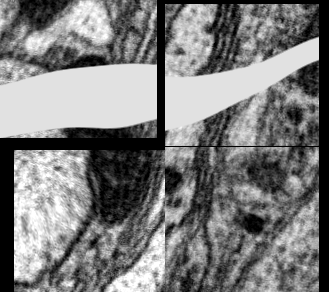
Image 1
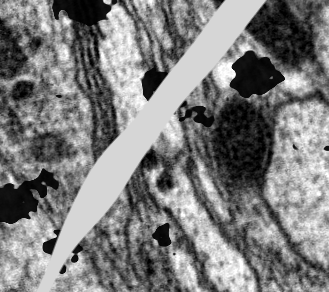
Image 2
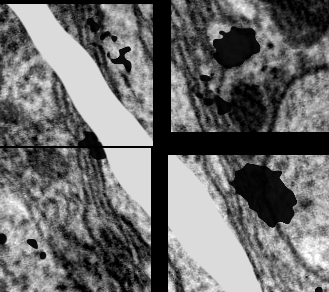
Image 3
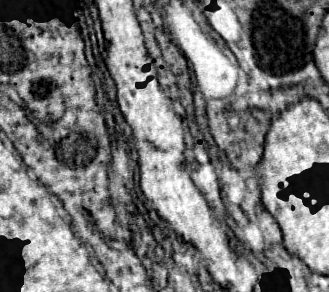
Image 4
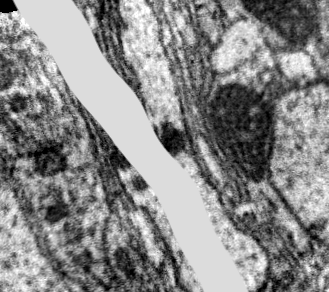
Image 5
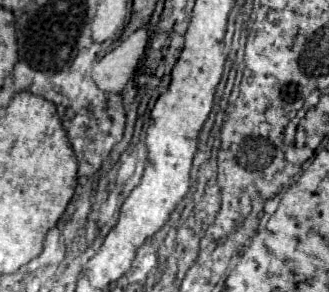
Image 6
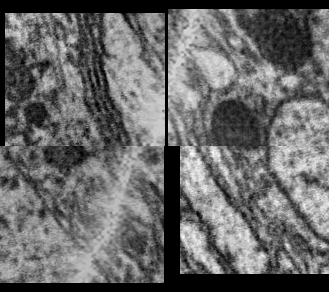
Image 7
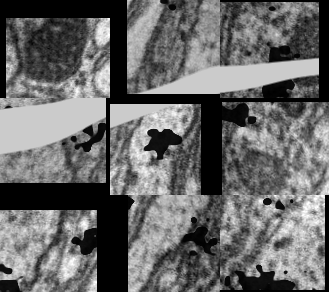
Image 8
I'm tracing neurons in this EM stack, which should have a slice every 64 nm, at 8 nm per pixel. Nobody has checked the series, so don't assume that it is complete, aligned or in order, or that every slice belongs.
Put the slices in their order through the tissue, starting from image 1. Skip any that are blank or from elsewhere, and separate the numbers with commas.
1, 5, 2, 7, 3, 6, 8, 4

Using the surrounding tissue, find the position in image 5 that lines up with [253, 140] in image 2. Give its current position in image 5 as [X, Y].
[254, 127]

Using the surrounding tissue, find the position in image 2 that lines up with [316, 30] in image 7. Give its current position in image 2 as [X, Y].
[322, 34]

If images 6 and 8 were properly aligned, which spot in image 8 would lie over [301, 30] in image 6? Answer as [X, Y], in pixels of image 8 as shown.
[289, 23]

